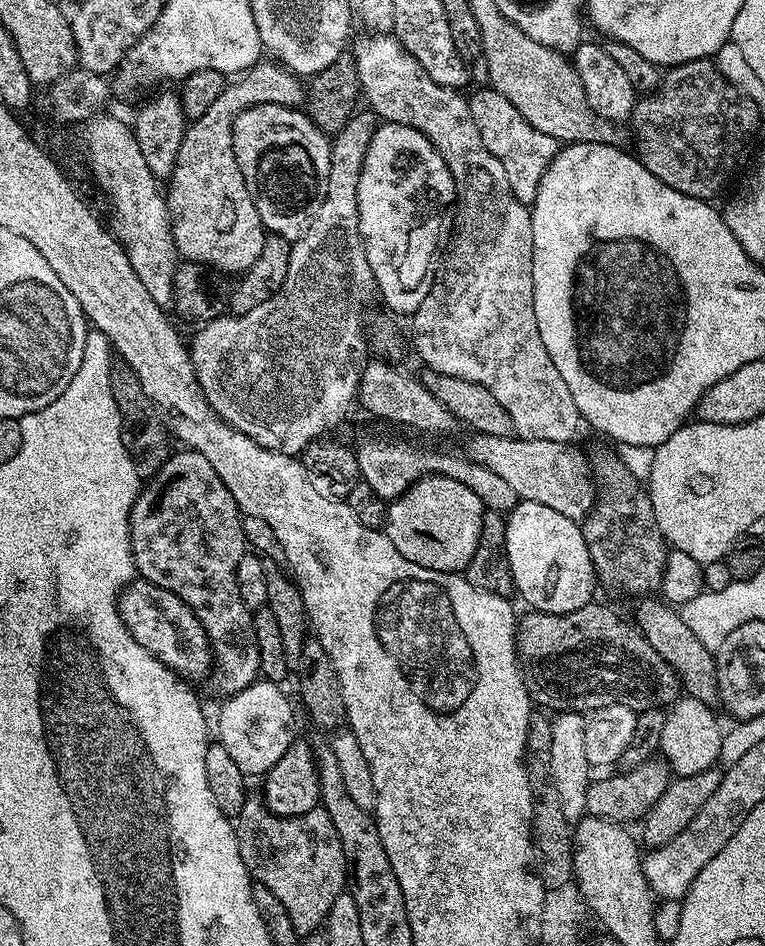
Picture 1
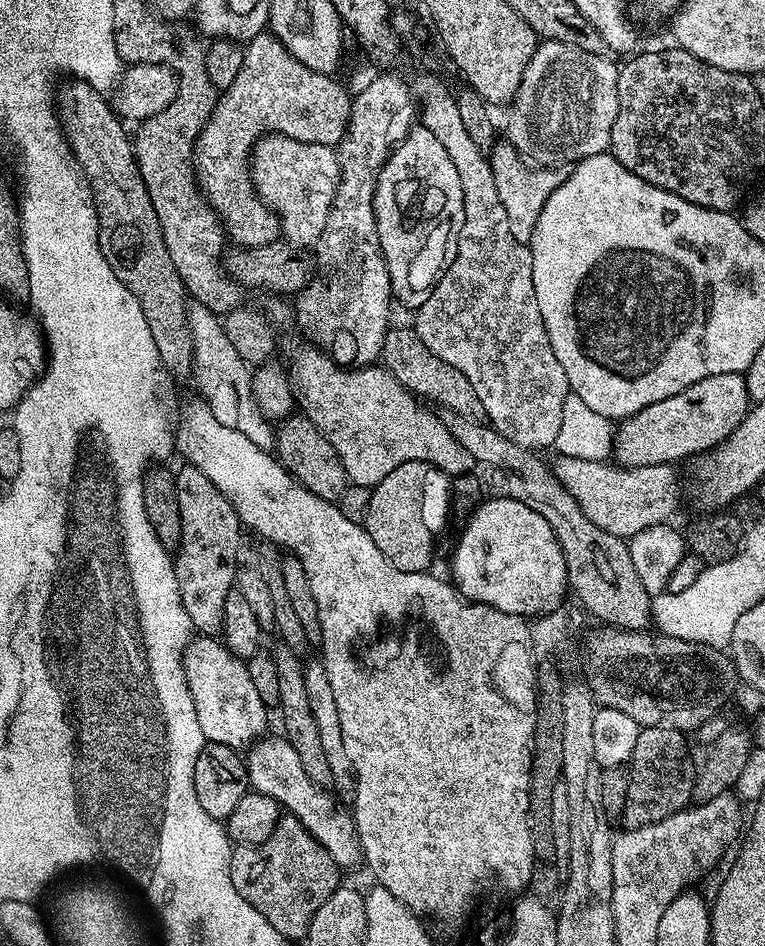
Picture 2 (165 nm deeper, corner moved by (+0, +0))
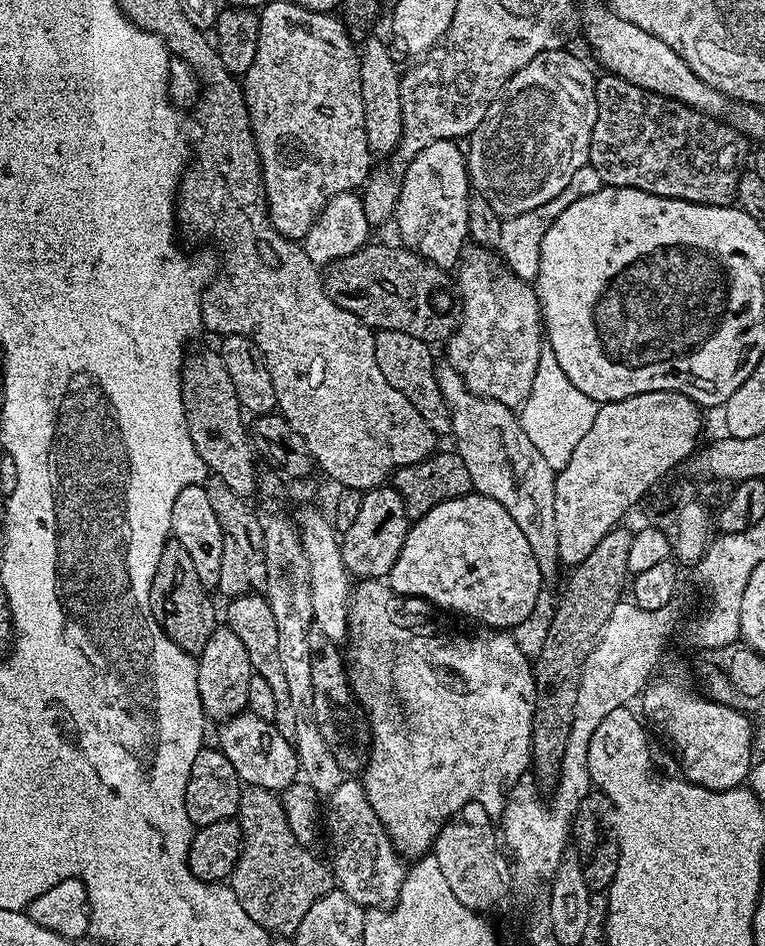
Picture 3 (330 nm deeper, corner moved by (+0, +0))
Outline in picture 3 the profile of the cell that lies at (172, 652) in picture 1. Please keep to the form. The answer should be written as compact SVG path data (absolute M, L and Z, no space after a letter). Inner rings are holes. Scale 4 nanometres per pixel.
M243 710L237 716L231 716L229 720L223 721L219 728L218 747L226 754L226 758L230 758L230 766L234 766L238 778L245 785L262 786L266 790L280 794L291 784L297 783L301 771L293 741L282 738L282 734L277 730L273 721L263 720L255 716L253 712Z

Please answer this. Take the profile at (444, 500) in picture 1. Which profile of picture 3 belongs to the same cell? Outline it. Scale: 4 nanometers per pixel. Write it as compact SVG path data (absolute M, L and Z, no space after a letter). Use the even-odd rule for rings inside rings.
M381 486L367 489L354 523L350 525L350 530L343 532L340 540L342 562L349 577L360 580L379 580L387 577L402 550L402 542L406 542L409 527L407 506L395 488Z

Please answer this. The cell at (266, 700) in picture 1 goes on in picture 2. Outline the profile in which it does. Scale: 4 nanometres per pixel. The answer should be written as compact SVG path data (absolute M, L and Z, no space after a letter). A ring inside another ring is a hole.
M265 735L247 749L246 763L251 791L274 798L274 802L278 802L281 809L300 819L302 826L308 828L308 833L323 846L330 858L334 858L341 870L361 867L364 864L364 851L356 833L353 813L349 809L347 812L342 805L335 804L328 790L310 782L310 774L306 774L294 746L290 746L290 742L283 735L272 735Z

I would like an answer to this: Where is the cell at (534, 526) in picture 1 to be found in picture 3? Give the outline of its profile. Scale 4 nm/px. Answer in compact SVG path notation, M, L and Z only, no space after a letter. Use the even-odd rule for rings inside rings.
M469 494L450 501L444 501L430 509L424 517L417 519L409 527L406 534L406 542L402 542L402 550L398 554L394 566L388 571L386 580L395 595L405 598L421 596L422 599L429 600L430 603L437 604L440 608L449 608L452 612L461 612L462 615L469 616L470 619L477 620L480 624L485 624L488 627L485 629L488 630L516 630L512 628L526 623L531 618L532 611L536 608L536 603L540 600L540 584L543 585L545 583L544 575L538 570L538 558L534 558L534 553L530 550L530 542L526 542L522 530L514 522L514 518L510 518L510 514L506 514L506 509L502 507L502 502L479 494Z

